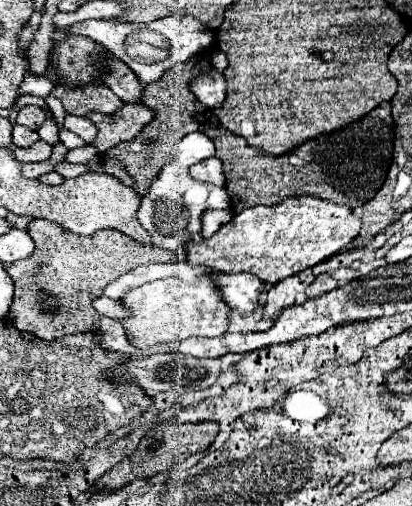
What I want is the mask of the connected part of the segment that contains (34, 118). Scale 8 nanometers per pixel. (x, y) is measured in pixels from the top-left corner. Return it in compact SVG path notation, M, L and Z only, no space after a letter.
M24 106L19 110L16 123L25 126L33 131L38 131L46 120L46 114L38 106Z

